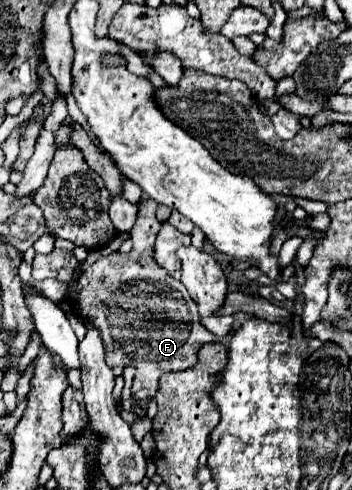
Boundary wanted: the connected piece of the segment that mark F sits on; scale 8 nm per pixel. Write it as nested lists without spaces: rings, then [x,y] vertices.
[[[142,200],[138,206],[138,220],[130,230],[134,240],[134,248],[130,254],[122,254],[122,260],[98,258],[94,264],[84,268],[82,276],[68,286],[68,302],[72,310],[82,318],[86,328],[98,328],[102,334],[102,342],[106,348],[106,364],[110,368],[116,366],[132,366],[136,368],[132,398],[146,400],[154,398],[160,388],[160,376],[164,372],[182,372],[192,368],[198,362],[198,350],[204,344],[216,344],[218,338],[210,334],[202,324],[196,310],[196,302],[190,298],[184,284],[174,280],[164,268],[154,260],[154,240],[160,232],[160,222],[156,222],[156,202]]]

